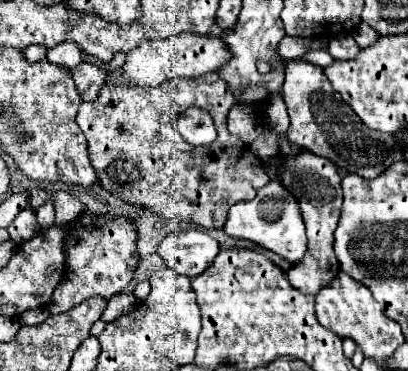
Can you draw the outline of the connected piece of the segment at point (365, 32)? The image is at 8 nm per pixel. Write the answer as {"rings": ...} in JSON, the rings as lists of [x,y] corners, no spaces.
{"rings":[[[361,23],[361,25],[359,25],[359,31],[357,31],[357,35],[355,35],[355,41],[357,41],[359,47],[369,47],[369,45],[373,45],[377,39],[379,39],[379,35],[377,35],[367,23]]]}

